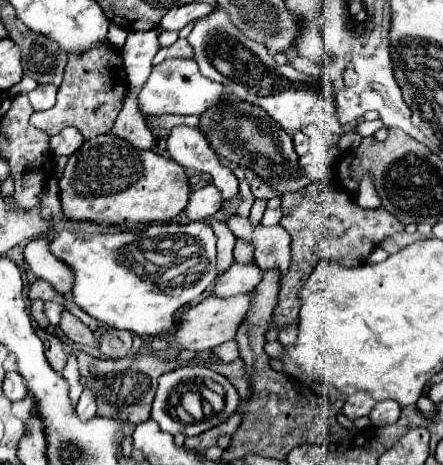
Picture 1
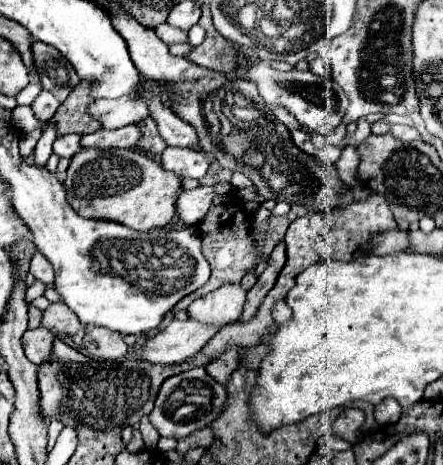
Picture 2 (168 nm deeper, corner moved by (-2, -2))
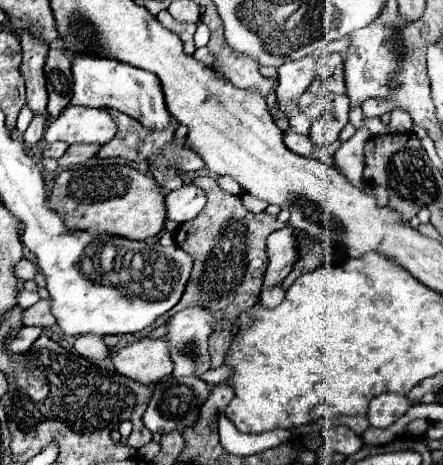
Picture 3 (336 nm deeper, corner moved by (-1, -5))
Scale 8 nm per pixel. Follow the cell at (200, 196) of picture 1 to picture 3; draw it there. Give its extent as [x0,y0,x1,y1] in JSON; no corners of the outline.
[165,183,205,223]

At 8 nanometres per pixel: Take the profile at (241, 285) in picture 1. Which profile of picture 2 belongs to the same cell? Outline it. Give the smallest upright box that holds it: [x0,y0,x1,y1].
[188,284,246,326]

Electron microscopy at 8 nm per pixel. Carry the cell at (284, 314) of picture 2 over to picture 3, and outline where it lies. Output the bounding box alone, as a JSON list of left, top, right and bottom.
[261,287,285,309]

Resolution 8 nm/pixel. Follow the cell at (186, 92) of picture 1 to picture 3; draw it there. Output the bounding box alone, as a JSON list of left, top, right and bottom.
[45,107,117,143]

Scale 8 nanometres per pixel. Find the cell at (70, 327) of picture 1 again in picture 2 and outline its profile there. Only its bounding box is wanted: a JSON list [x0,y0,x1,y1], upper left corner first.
[42,302,80,334]

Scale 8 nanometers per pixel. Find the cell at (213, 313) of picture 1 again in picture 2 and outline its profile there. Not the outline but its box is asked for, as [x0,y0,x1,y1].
[142,318,220,364]

